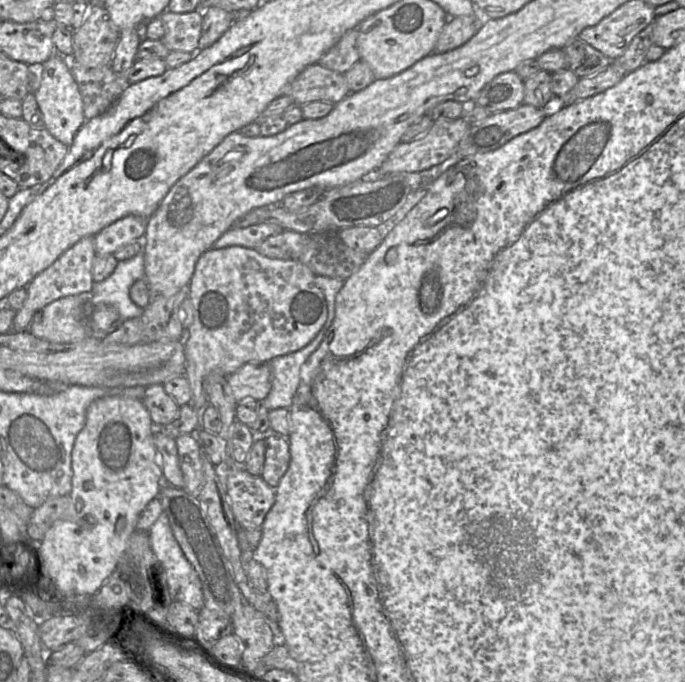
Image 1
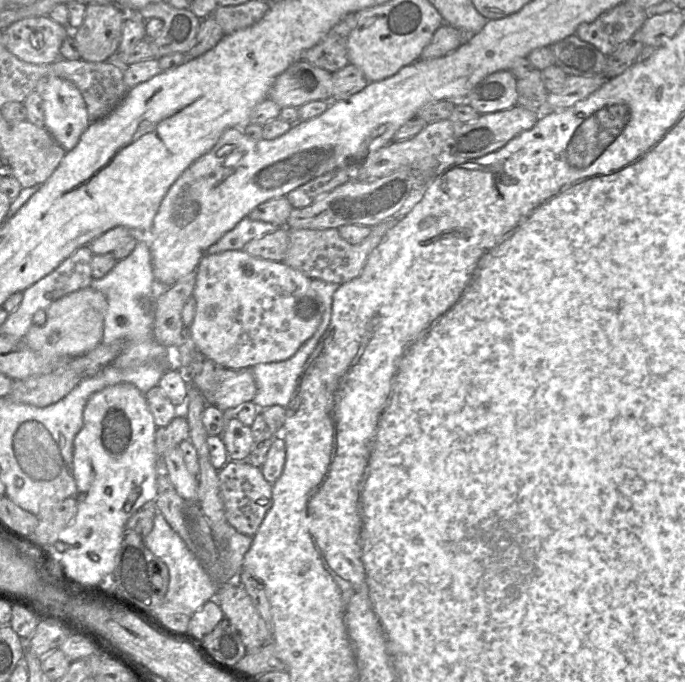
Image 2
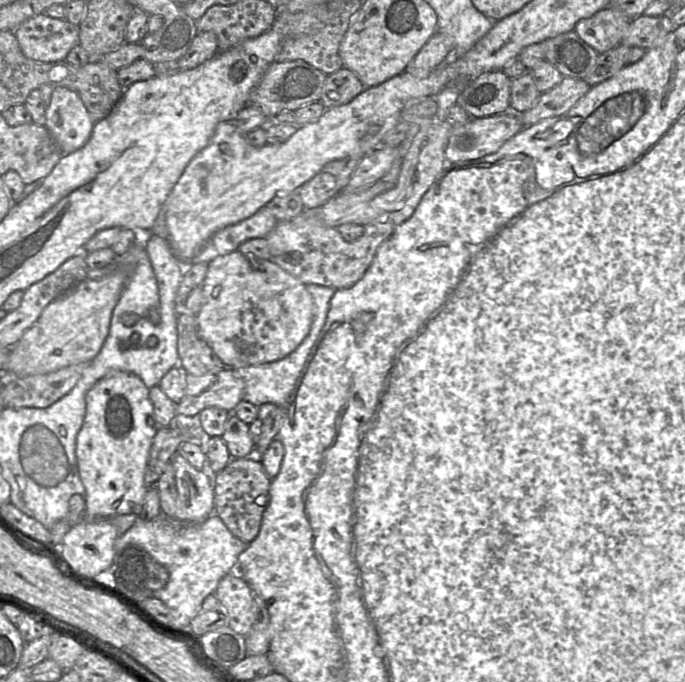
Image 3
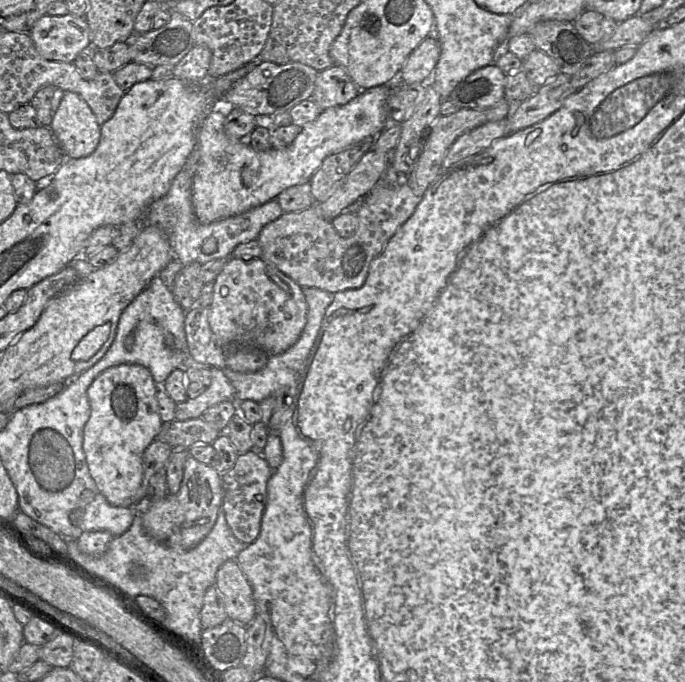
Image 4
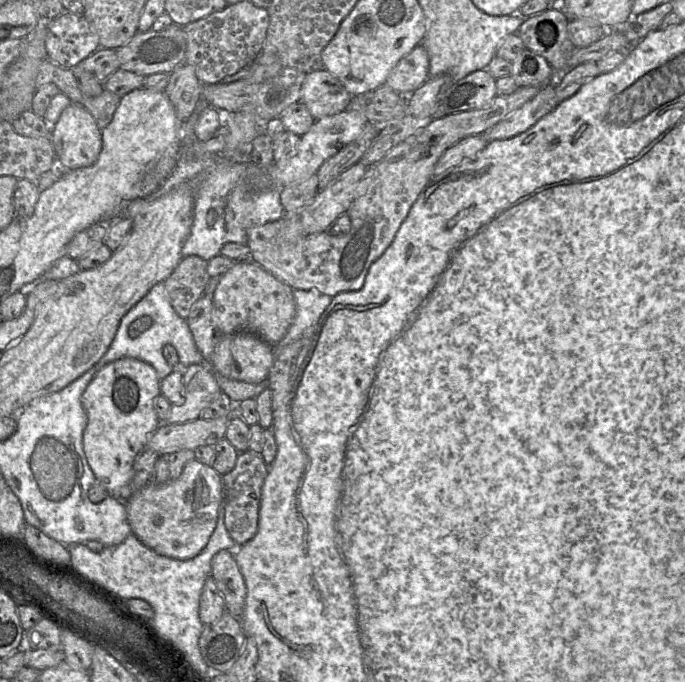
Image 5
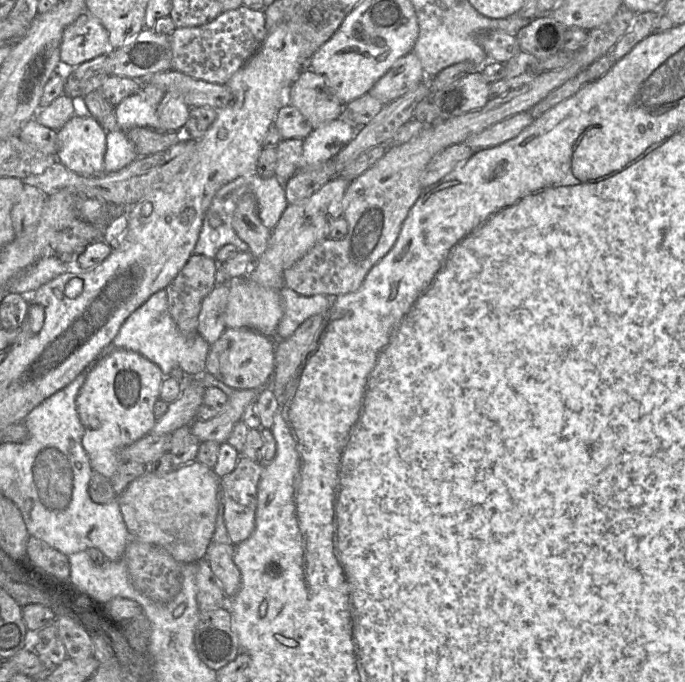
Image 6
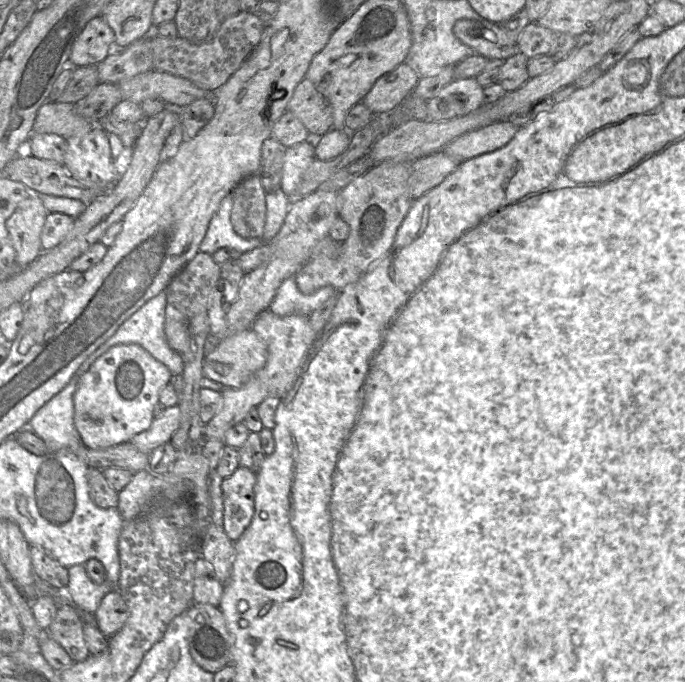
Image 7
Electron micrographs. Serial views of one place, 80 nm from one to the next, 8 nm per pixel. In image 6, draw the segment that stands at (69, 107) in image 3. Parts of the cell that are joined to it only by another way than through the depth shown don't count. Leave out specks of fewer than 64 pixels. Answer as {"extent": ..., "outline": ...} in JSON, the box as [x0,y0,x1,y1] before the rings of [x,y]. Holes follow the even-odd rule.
{"extent":[56,109,107,176],"outline":[[[82,109],[57,131],[56,160],[82,176],[104,173],[107,131]]]}

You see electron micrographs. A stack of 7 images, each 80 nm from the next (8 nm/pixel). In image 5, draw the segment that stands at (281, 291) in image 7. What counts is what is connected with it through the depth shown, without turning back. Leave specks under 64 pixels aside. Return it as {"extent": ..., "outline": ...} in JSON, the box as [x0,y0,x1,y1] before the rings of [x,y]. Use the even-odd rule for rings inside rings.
{"extent":[277,289,332,349],"outline":[[[294,289],[293,295],[296,305],[295,317],[289,326],[284,338],[277,344],[277,349],[299,339],[301,336],[313,336],[316,339],[316,328],[322,314],[331,303],[332,297],[317,290]]]}

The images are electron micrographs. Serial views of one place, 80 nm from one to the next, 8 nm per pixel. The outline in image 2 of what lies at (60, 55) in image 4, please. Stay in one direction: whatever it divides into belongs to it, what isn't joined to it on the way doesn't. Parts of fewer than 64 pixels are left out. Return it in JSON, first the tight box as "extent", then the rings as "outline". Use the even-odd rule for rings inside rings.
{"extent":[2,15,69,64],"outline":[[[44,15],[12,23],[2,31],[2,38],[6,48],[20,60],[31,64],[46,64],[60,58],[60,47],[69,31],[68,26],[61,25]]]}

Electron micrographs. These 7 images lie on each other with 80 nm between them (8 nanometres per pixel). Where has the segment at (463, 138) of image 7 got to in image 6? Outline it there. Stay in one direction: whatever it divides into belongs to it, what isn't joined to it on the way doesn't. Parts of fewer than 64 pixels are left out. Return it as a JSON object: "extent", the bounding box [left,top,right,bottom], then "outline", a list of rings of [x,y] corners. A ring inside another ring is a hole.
{"extent":[464,112,533,152],"outline":[[[530,112],[518,113],[473,135],[464,143],[474,152],[497,146],[518,136],[533,120]]]}

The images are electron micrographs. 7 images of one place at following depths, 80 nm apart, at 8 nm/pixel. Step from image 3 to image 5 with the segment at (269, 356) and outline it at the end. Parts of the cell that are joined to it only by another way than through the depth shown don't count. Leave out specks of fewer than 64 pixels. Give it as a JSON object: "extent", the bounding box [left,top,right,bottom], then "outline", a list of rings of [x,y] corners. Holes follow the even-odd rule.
{"extent":[213,261,295,347],"outline":[[[238,261],[220,276],[213,292],[213,325],[222,335],[249,332],[275,347],[284,338],[295,317],[293,290],[255,262]]]}

